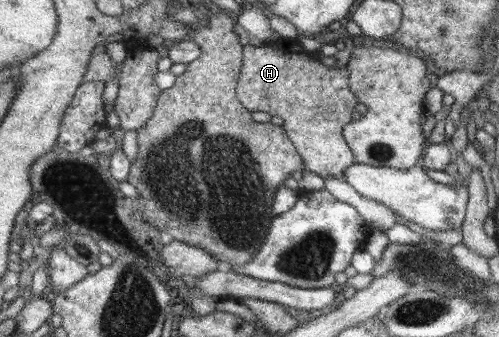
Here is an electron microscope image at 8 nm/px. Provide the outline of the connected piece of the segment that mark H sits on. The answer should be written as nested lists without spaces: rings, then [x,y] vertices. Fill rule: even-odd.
[[[278,38],[263,43],[261,47],[247,44],[242,51],[242,64],[237,79],[237,99],[251,113],[261,111],[268,116],[282,120],[282,129],[289,136],[303,159],[303,170],[318,175],[333,184],[344,179],[344,171],[355,161],[345,138],[341,135],[345,126],[351,123],[361,110],[359,101],[349,87],[349,71],[344,68],[329,68],[314,59],[314,54],[300,47],[296,39]]]

